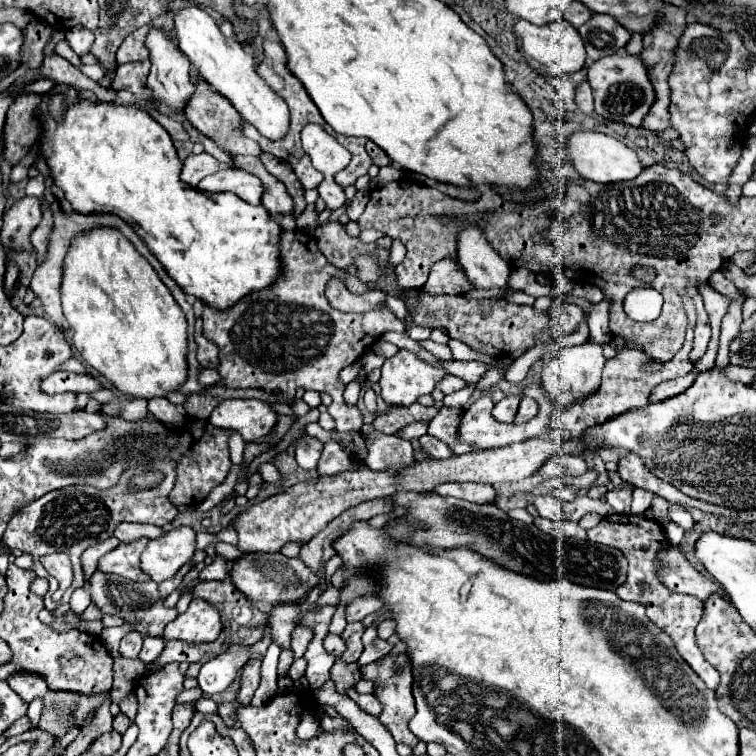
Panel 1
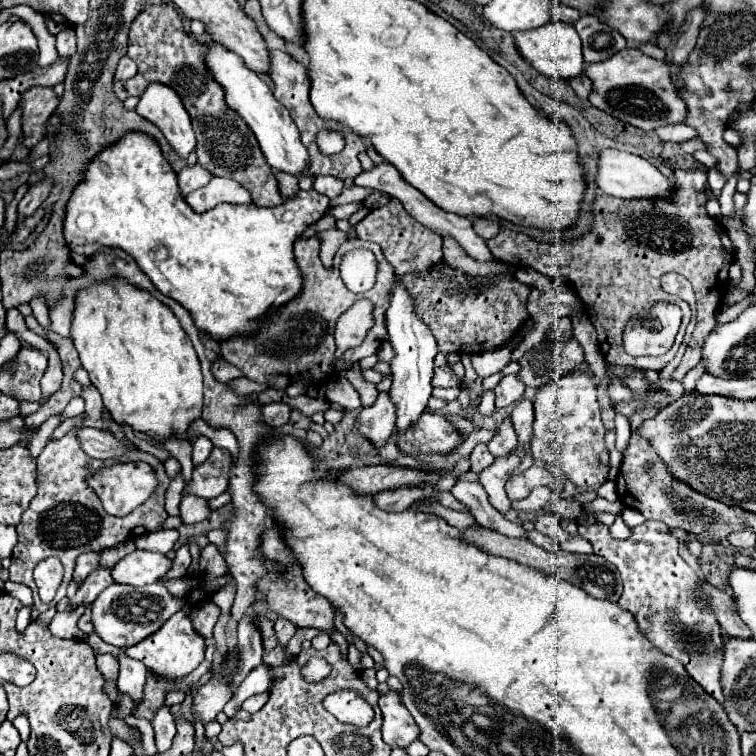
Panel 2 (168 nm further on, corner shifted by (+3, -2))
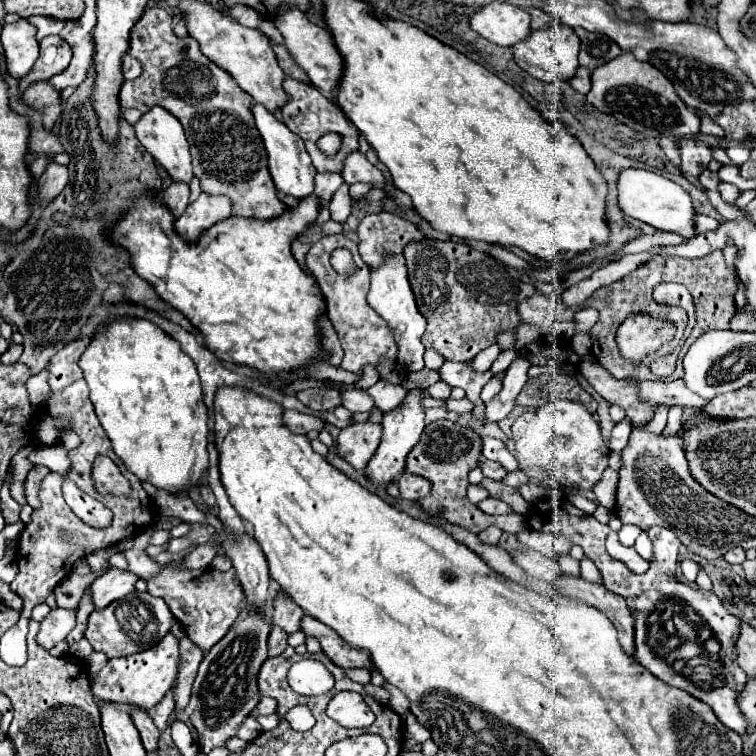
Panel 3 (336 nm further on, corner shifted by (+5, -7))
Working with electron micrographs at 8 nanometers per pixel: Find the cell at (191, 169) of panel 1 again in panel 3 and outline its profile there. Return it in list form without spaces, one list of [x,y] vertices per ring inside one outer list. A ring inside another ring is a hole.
[[[171,183],[171,187],[167,187],[163,193],[163,201],[175,213],[175,217],[181,217],[185,207],[189,205],[189,195],[191,191],[187,183]]]

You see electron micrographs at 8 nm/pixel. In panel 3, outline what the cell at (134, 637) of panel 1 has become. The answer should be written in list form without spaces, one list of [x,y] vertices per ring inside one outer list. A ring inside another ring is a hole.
[[[129,705],[129,715],[135,723],[135,727],[139,729],[141,733],[141,741],[143,741],[143,747],[147,751],[153,751],[157,747],[157,739],[159,739],[159,729],[155,727],[153,719],[149,717],[149,713],[145,709],[137,709],[135,705]]]

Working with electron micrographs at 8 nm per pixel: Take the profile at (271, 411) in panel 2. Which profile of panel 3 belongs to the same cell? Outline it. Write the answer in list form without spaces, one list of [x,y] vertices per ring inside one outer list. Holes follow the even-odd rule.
[[[283,411],[283,423],[289,431],[293,433],[309,433],[311,429],[317,429],[321,431],[325,427],[325,423],[319,419],[319,417],[313,417],[313,415],[303,415],[299,411]]]

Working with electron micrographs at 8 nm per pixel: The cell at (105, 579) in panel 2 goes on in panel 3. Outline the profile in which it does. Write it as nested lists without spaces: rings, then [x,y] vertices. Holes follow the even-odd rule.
[[[63,607],[51,609],[51,613],[41,621],[37,643],[45,649],[55,647],[75,627],[75,615],[77,615],[77,609],[63,609]]]

